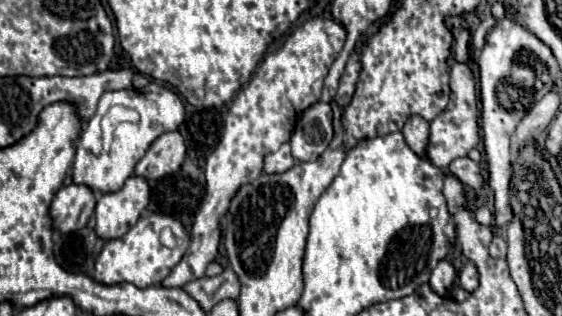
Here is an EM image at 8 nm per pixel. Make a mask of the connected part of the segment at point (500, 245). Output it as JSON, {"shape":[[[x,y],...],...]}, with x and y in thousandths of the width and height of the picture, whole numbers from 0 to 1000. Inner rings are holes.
{"shape":[[[879,747],[872,772],[872,810],[875,816],[900,816],[900,759],[893,747]]]}

